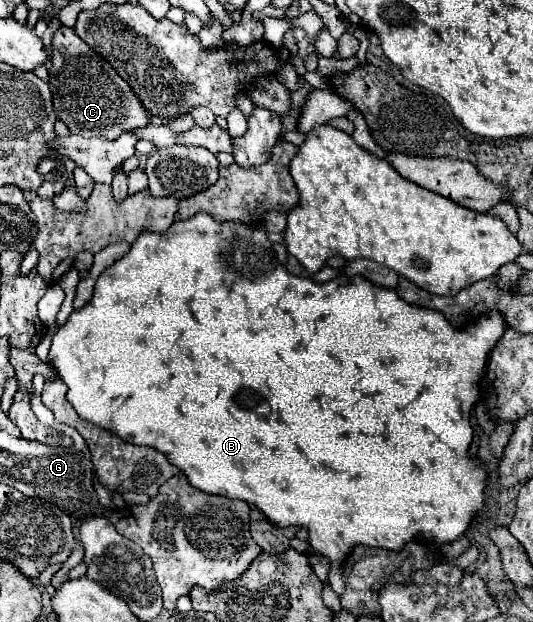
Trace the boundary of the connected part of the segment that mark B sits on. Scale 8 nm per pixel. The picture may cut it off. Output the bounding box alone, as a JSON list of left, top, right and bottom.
[48,211,506,562]

